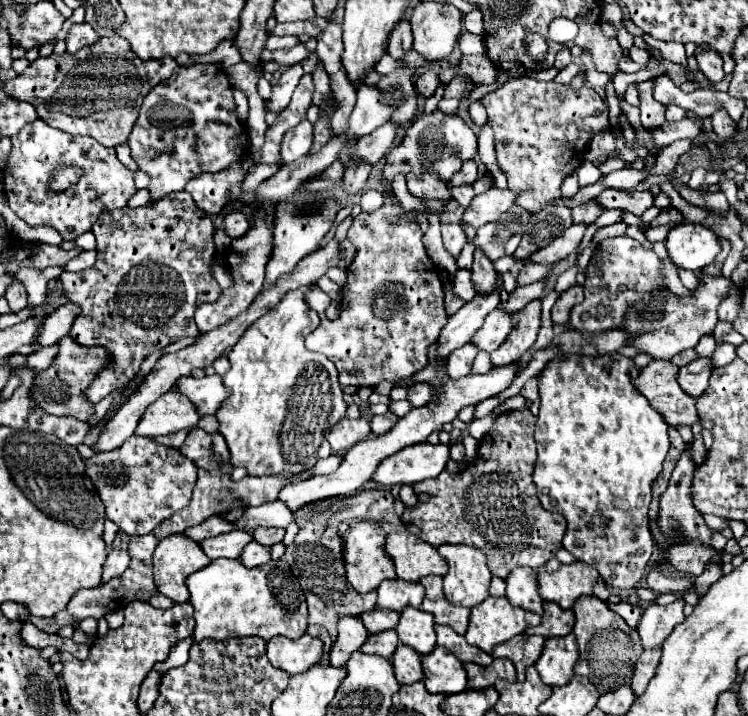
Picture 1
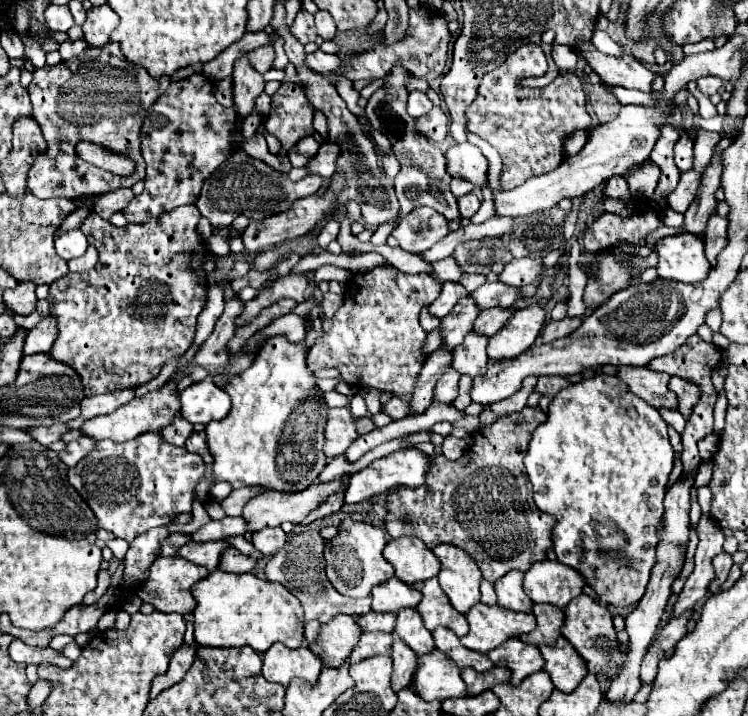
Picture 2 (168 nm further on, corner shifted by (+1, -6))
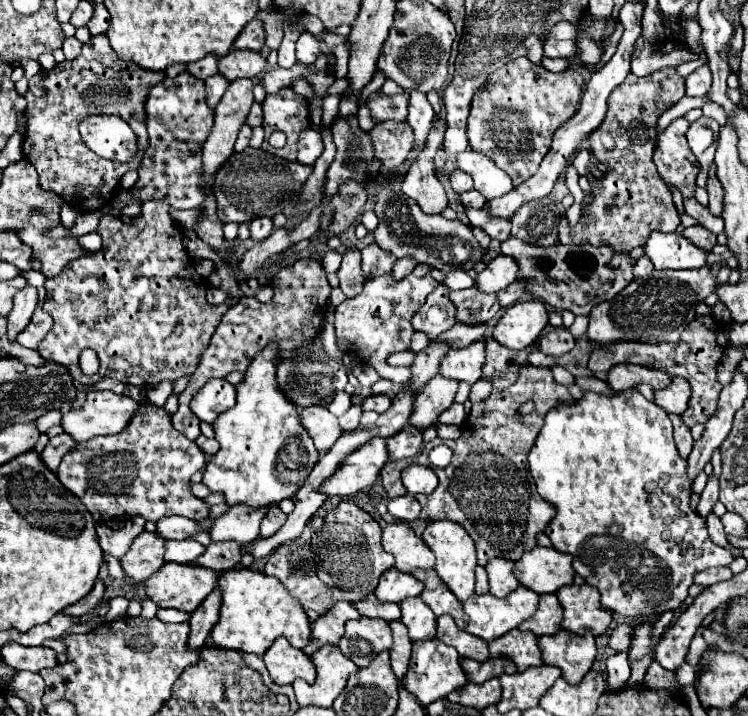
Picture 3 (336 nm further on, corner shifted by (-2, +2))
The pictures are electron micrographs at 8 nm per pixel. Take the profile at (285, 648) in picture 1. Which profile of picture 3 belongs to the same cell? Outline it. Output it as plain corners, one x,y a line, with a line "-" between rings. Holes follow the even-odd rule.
277,637
263,659
271,679
279,685
293,683
299,677
307,683
315,681
315,667
311,657
305,651
291,647
285,637

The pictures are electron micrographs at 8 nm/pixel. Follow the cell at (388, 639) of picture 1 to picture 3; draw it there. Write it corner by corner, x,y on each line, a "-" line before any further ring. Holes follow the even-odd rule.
361,617
347,623
347,631
339,641
339,649
357,665
367,667
369,661
385,649
391,649
393,633
387,621

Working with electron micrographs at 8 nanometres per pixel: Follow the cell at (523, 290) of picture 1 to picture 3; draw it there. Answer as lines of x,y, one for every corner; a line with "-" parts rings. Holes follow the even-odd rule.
455,323
453,329
445,331
439,341
447,341
453,347
467,347
469,343
485,337
487,323
477,323
477,327
465,327
465,323

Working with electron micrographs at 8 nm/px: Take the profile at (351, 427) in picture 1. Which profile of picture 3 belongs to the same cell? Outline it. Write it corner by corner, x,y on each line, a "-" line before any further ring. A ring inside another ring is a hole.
323,405
301,409
301,425
309,431
319,451
329,451
329,447
333,447
333,443
343,435
337,417

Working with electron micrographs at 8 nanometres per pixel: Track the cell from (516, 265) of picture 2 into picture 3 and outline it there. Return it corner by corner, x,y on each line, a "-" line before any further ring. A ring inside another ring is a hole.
497,255
497,259
493,259
491,263
487,263
485,271
479,273
479,277
475,279
475,285
481,291
487,293
497,293
501,289
505,289
509,283
515,281
519,269
517,269
517,261
509,259
509,255

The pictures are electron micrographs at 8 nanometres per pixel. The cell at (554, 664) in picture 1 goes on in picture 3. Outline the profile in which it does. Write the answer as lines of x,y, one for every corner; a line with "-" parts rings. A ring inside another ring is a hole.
569,631
539,637
539,649
543,653
543,663
559,667
563,673
561,677
571,685
581,683
597,655
593,635
573,635

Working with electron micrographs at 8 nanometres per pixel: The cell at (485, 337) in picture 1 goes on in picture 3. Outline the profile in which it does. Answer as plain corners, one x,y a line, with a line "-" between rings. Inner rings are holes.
475,341
469,347
447,351
441,361
441,375
457,381
475,383
481,379
481,369
485,365
485,341

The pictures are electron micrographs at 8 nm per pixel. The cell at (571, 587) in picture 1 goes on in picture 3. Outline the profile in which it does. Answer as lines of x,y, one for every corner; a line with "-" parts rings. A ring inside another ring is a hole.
533,547
515,565
513,571
523,587
543,595
573,585
573,557
547,547

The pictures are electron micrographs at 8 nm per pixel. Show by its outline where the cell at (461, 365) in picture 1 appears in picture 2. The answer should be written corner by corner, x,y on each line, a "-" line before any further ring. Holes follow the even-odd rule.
446,369
446,373
438,379
434,387
434,399
440,403
452,403
458,395
458,379
460,375
456,371

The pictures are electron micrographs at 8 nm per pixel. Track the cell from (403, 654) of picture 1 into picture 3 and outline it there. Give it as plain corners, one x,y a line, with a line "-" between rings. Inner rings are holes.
401,621
391,623
393,631
393,647
391,647
391,667
395,677
401,681
405,677
405,671
409,669
411,661
411,645
413,641
407,635
407,627

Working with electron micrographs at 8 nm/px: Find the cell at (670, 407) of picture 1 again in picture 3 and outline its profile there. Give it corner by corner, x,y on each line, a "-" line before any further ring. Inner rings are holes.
619,363
609,369
607,383
613,391
625,391
625,389
631,389
639,383
647,383
653,389
665,389
671,383
671,377
659,369
653,369
653,367

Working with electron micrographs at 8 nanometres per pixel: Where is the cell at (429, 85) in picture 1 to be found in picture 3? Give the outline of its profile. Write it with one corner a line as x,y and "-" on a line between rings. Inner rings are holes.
409,91
409,125
415,129
415,147
423,145
433,121
433,107
421,91

